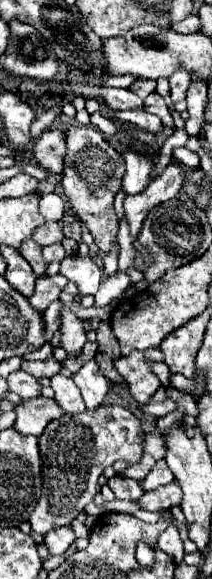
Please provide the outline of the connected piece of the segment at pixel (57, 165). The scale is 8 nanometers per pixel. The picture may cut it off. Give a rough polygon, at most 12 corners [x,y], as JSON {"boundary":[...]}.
{"boundary":[[44,130],[32,150],[36,164],[60,174],[64,164],[64,134]]}

